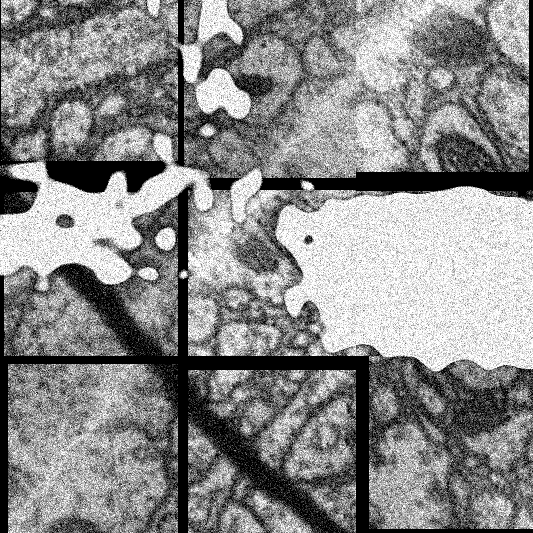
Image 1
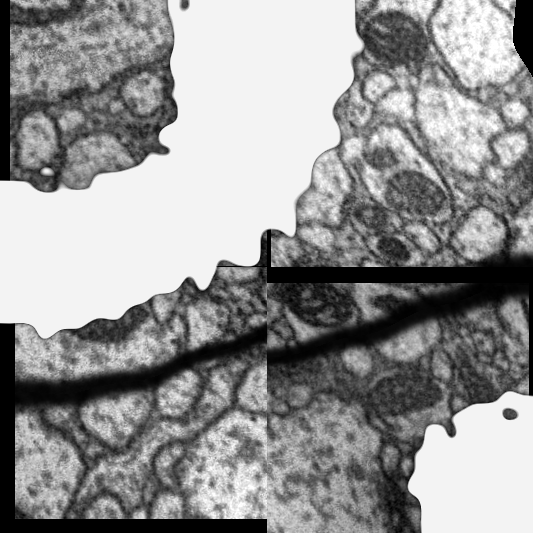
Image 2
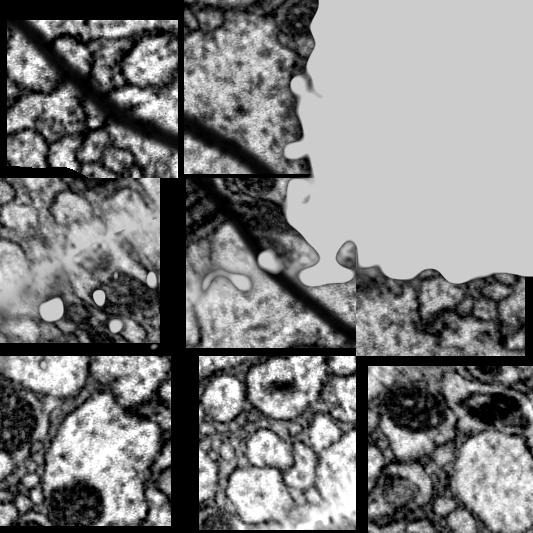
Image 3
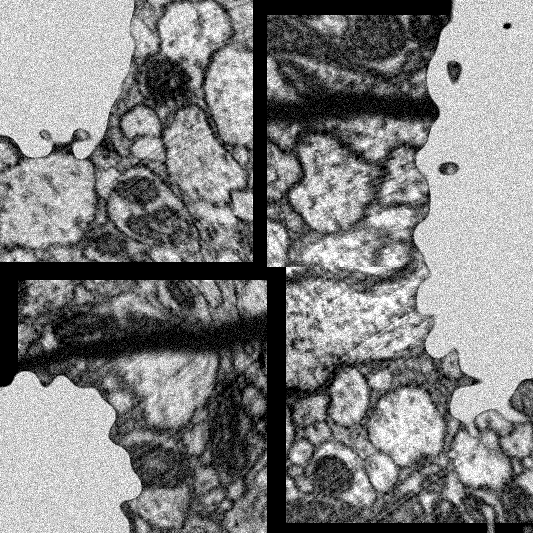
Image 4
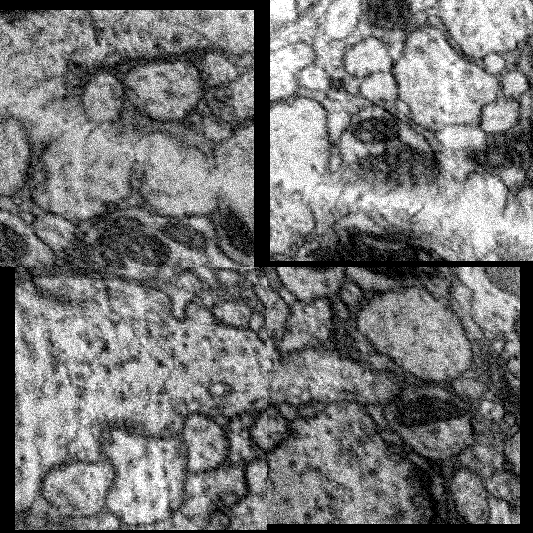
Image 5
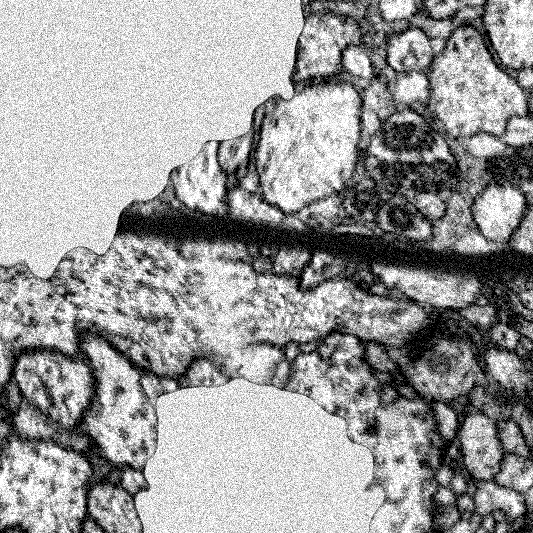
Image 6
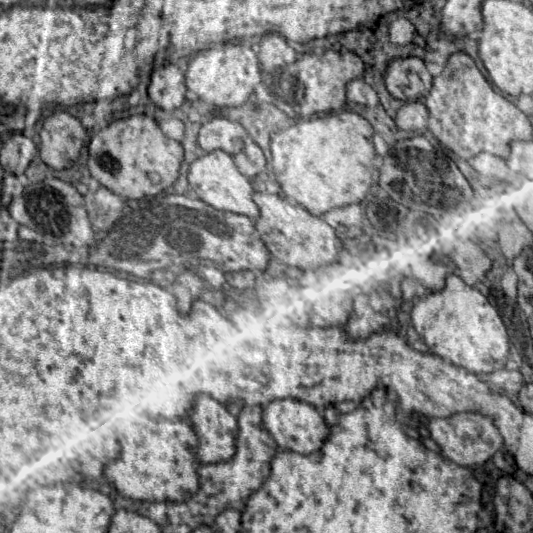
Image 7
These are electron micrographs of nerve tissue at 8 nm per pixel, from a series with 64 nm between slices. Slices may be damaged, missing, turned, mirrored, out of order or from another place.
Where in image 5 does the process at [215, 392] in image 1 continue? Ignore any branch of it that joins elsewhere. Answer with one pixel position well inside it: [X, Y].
[236, 314]

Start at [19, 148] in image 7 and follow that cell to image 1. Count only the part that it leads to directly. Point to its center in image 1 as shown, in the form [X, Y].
[29, 153]

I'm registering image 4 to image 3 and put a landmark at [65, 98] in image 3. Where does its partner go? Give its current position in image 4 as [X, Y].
[351, 241]

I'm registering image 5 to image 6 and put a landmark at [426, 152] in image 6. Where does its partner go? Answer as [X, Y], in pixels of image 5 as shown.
[397, 145]

